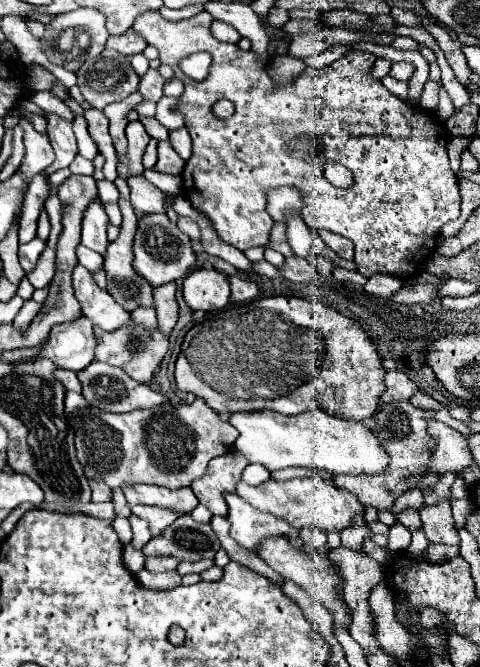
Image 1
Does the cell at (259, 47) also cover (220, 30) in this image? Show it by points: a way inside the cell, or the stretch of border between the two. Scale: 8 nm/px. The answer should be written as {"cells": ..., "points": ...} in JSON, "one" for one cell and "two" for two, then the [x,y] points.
{"cells":"two","points":[[213,20],[223,21],[231,25],[243,38]]}

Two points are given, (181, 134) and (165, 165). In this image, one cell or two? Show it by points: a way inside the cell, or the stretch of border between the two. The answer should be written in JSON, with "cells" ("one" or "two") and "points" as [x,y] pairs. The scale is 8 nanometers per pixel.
{"cells":"two","points":[[170,140],[170,143],[172,144],[174,151],[176,151],[176,153],[178,153],[178,155],[180,155],[180,157],[184,159],[185,162]]}

